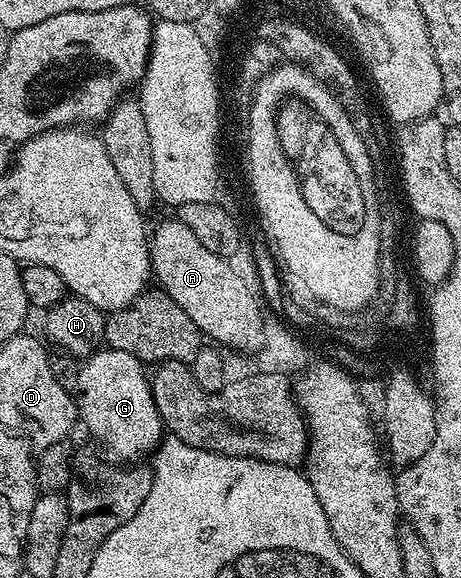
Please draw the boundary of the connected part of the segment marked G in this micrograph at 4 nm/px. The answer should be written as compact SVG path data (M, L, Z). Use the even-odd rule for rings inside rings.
M100 348L79 367L77 414L87 430L119 464L135 464L152 453L165 438L165 427L153 404L151 379L135 355Z

